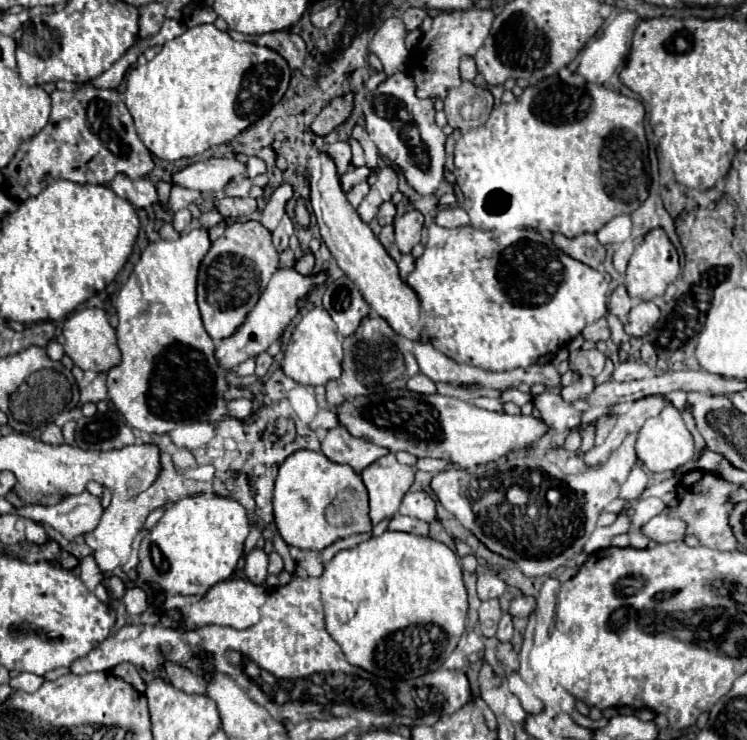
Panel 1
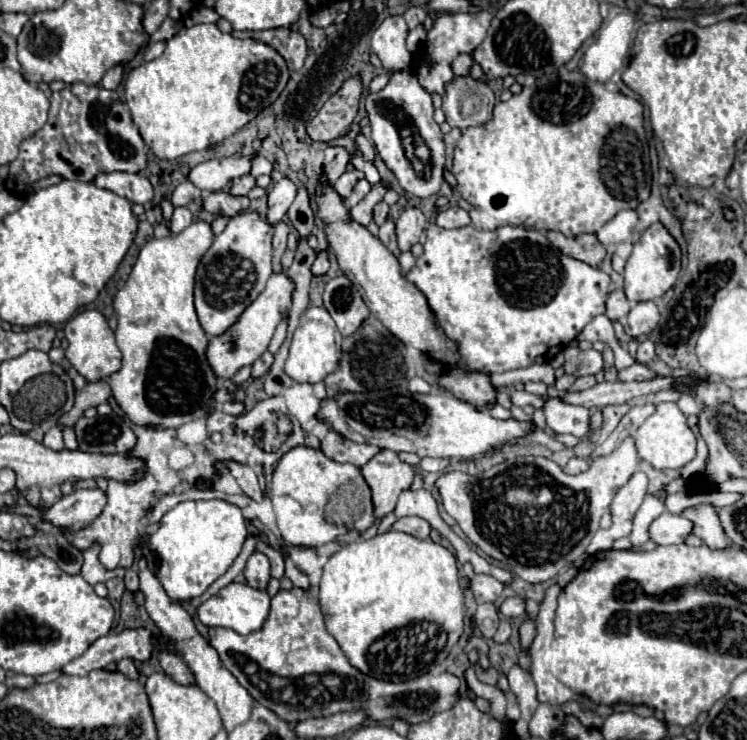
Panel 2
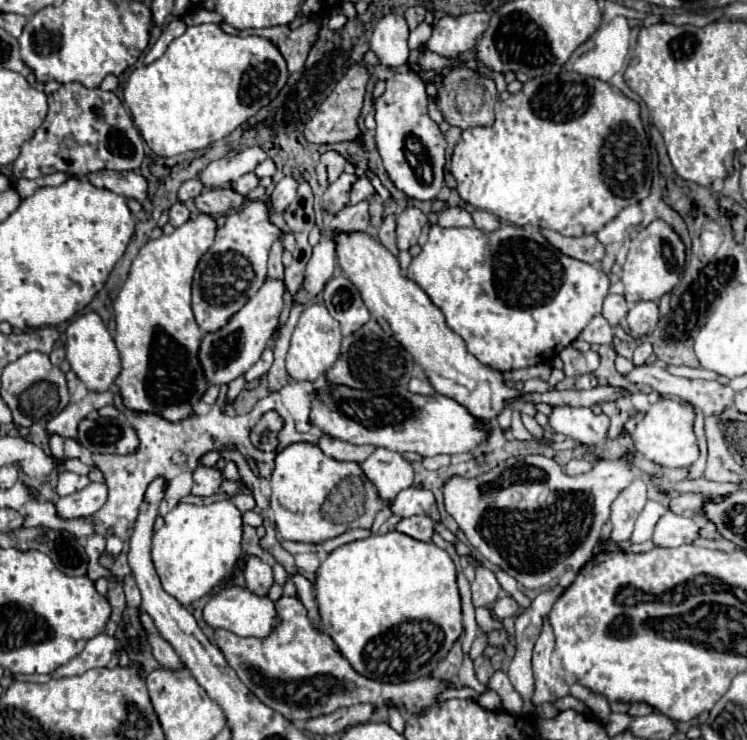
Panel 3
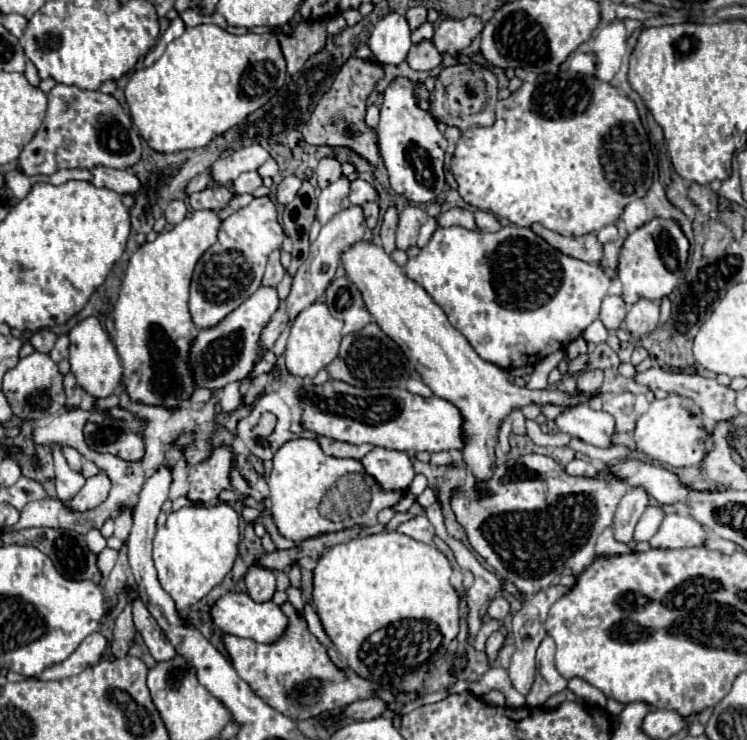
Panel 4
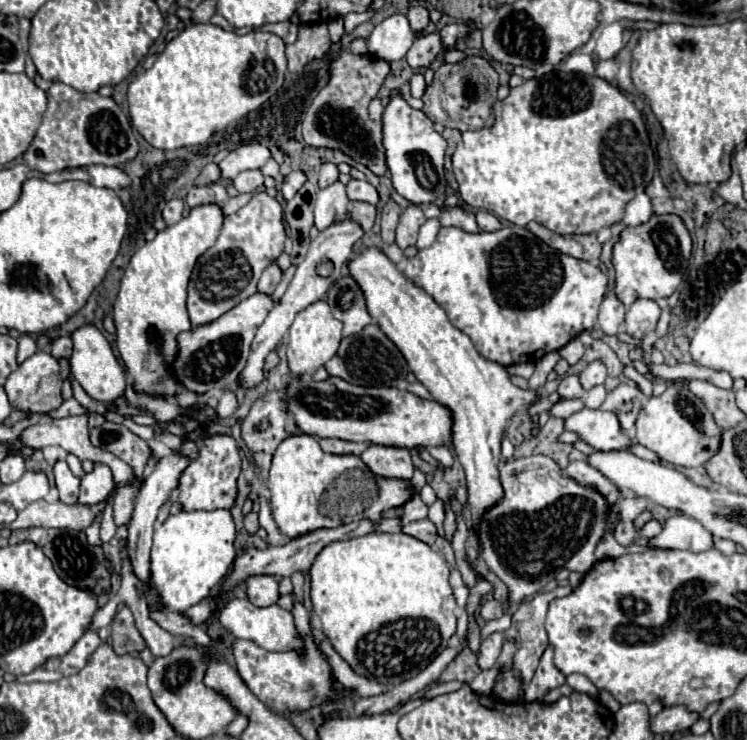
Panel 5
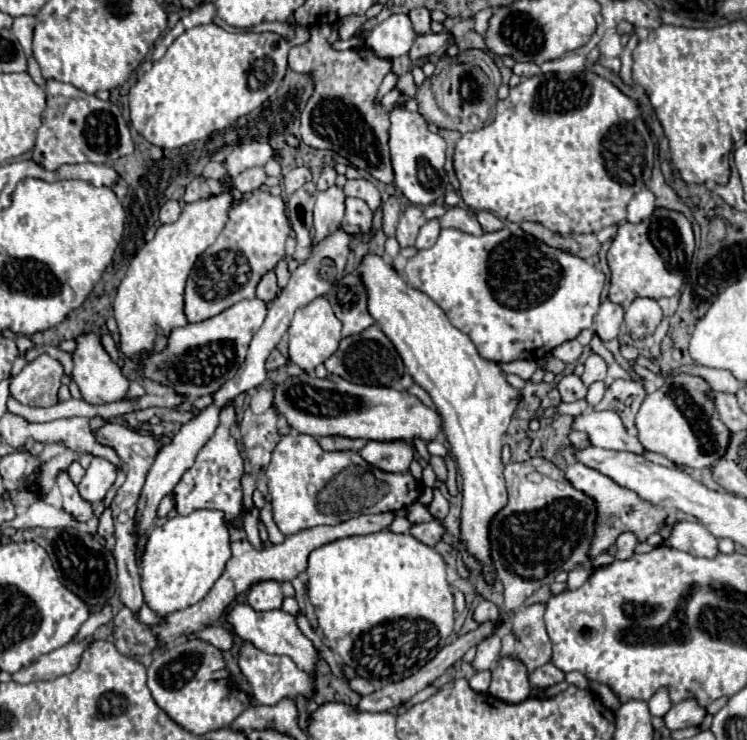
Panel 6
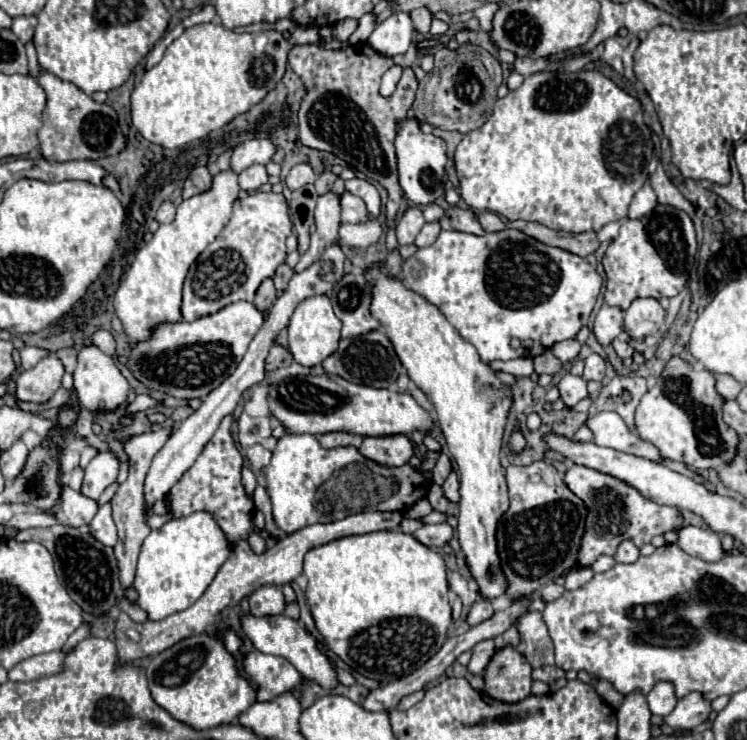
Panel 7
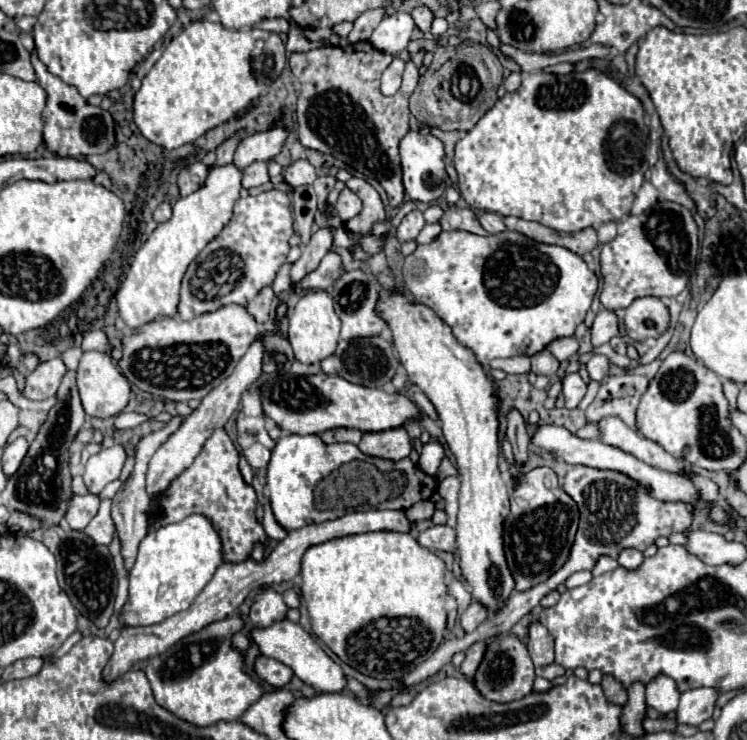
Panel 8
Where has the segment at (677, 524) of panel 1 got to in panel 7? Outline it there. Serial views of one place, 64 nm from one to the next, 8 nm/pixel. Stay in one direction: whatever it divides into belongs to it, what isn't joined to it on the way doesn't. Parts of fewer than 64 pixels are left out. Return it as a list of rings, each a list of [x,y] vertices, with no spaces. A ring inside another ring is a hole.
[[[682,526],[678,530],[676,544],[690,556],[696,556],[704,562],[716,562],[728,554],[720,546],[720,536],[700,526]]]

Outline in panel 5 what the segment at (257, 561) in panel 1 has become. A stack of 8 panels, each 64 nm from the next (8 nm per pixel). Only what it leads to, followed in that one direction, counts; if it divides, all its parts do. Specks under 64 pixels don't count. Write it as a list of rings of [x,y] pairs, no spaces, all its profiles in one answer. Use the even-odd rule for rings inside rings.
[[[266,574],[252,576],[246,580],[246,586],[248,586],[248,600],[254,606],[276,604],[276,600],[280,596],[278,594],[278,582],[274,576],[266,576]]]

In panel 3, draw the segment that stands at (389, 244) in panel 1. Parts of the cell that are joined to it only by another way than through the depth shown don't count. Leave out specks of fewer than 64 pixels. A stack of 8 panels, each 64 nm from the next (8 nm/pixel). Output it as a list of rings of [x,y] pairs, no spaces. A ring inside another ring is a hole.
[[[386,216],[380,230],[378,230],[378,240],[384,244],[384,248],[388,248],[392,254],[398,254],[396,248],[396,218],[394,216]]]

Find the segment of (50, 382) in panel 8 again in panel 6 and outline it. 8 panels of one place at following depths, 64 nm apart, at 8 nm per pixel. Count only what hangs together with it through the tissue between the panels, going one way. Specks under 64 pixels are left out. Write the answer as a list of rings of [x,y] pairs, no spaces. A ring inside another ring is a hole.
[[[40,354],[36,360],[28,362],[20,374],[10,380],[10,396],[20,404],[46,408],[58,404],[58,388],[62,378],[62,364],[48,356]]]

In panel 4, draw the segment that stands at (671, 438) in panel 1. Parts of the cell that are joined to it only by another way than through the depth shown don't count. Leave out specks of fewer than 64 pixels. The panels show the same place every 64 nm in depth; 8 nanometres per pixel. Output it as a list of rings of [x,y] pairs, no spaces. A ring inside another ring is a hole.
[[[670,394],[664,400],[654,400],[648,412],[638,418],[634,440],[638,450],[642,450],[646,456],[650,456],[662,466],[672,468],[696,466],[706,454],[706,442],[708,442],[708,434],[700,426],[704,426],[702,410],[690,398]]]

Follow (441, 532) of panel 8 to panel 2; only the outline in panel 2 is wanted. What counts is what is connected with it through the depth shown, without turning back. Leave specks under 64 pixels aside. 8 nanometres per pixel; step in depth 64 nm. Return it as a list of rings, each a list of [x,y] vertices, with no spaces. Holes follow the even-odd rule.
[[[412,516],[412,518],[398,518],[392,528],[398,530],[398,532],[412,534],[416,538],[428,538],[428,534],[430,534],[430,524],[426,520],[422,520],[422,518],[416,518],[416,516]]]

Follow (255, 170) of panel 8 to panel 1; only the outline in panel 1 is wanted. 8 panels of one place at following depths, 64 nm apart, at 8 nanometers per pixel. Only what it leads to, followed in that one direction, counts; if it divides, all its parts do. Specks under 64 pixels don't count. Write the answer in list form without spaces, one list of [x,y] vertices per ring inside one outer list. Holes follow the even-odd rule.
[[[244,178],[244,180],[232,180],[222,190],[222,196],[224,198],[242,198],[242,196],[248,196],[248,192],[250,192],[250,182],[248,182],[248,178]]]

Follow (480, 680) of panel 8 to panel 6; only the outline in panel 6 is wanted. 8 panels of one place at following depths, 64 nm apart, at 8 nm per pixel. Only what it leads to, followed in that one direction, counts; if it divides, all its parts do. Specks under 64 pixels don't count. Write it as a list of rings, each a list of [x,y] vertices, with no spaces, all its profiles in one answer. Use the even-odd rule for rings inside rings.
[[[500,658],[492,670],[492,684],[488,692],[504,702],[524,702],[530,692],[526,668],[516,658]]]

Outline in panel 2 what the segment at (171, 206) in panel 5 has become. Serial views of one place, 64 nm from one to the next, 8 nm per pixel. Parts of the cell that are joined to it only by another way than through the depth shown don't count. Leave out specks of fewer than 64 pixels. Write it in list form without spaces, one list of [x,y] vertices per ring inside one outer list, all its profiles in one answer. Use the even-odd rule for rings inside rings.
[[[176,208],[172,218],[170,218],[170,230],[172,230],[172,234],[178,234],[184,228],[188,228],[192,224],[192,220],[194,218],[192,218],[192,212],[188,208]]]

